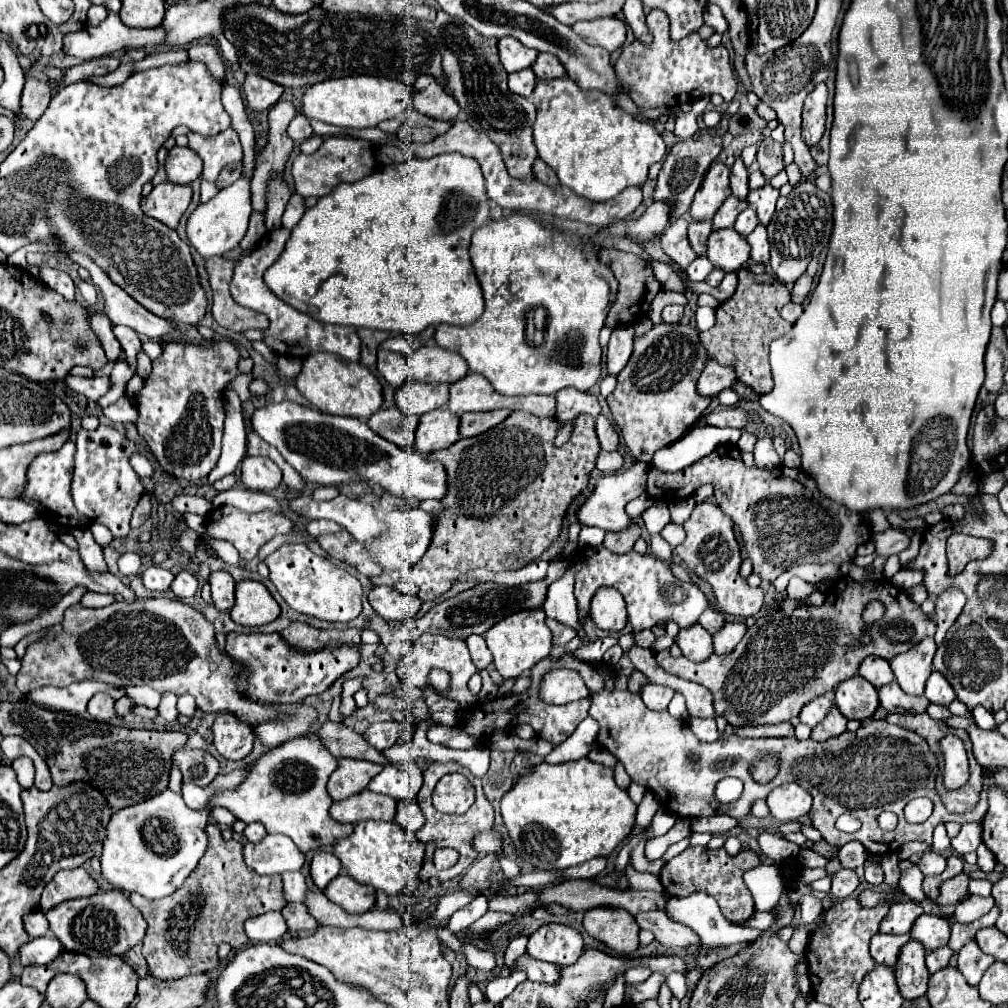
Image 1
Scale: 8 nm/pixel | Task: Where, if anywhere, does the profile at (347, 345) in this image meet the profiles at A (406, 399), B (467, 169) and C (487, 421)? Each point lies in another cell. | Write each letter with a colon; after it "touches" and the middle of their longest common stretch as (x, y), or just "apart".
A: apart
B: touches (290, 304)
C: apart

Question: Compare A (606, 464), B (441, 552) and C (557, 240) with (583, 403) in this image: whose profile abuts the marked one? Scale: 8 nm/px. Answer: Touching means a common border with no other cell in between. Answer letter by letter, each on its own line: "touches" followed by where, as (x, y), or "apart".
A: apart
B: touches (585, 414)
C: touches (572, 387)

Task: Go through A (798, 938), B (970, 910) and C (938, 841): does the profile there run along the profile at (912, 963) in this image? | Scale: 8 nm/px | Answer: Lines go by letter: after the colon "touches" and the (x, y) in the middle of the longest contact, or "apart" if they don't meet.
A: apart
B: apart
C: apart

